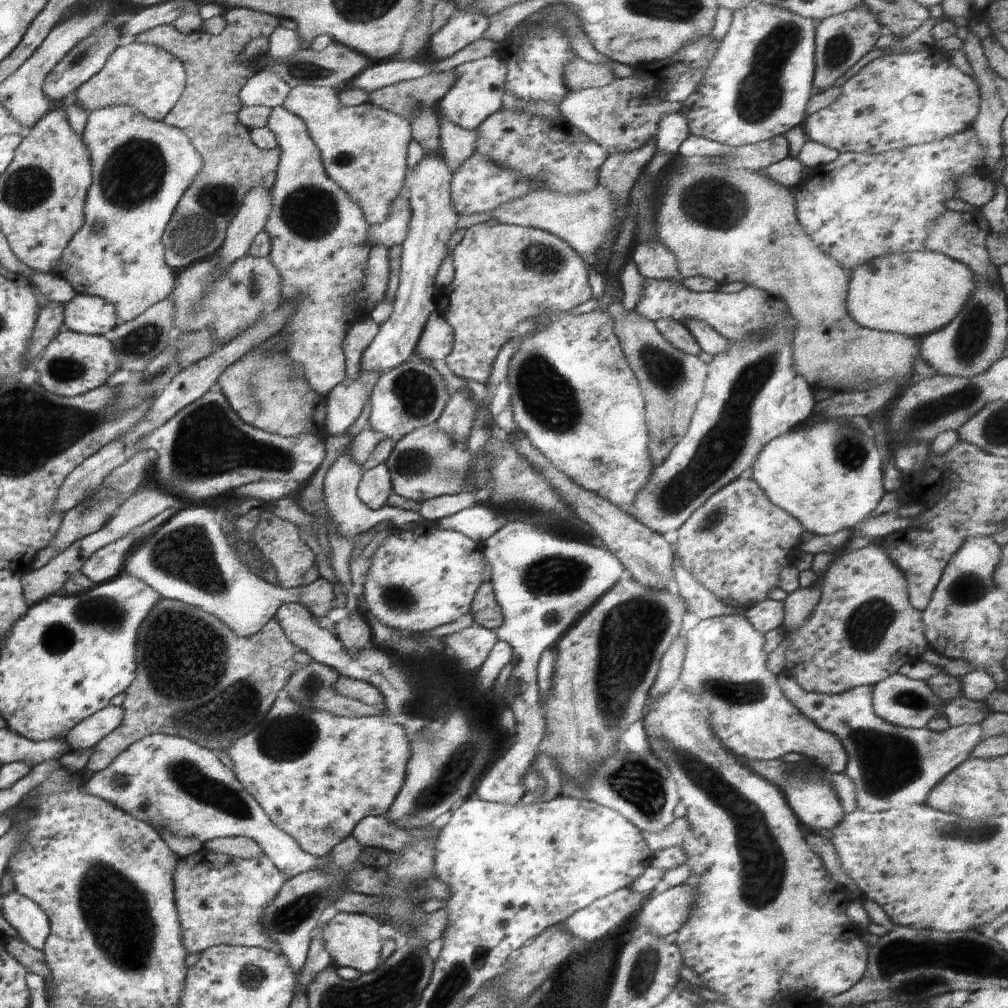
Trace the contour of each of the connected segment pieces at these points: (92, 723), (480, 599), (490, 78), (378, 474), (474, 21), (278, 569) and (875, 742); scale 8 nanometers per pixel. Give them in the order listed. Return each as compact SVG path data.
M108 704L106 708L82 719L64 738L69 743L69 750L76 751L79 748L90 749L97 746L104 736L120 726L123 716L122 705Z
M483 582L471 604L471 615L476 624L486 629L496 630L503 623L503 612L497 603L492 583Z
M482 57L455 66L453 68L454 84L440 101L444 117L460 128L474 131L483 120L488 118L488 115L494 114L503 106L506 71L505 62L498 57Z
M385 463L368 469L361 476L357 488L358 498L373 511L387 506L389 494L392 492L391 478Z
M459 11L445 24L444 28L430 36L429 46L437 59L456 54L470 43L482 38L489 18L486 15L469 15Z
M263 506L253 539L263 558L271 563L277 575L278 587L293 589L304 585L304 575L313 568L315 555L313 550L300 539L299 528L295 524L282 519L281 516L277 517L267 510L267 506Z
M777 674L780 688L794 703L802 714L806 715L816 726L840 739L847 752L847 765L845 768L848 778L854 782L854 798L858 809L869 813L879 813L890 809L905 809L914 805L926 804L931 790L940 780L947 777L957 766L960 766L969 756L972 749L980 742L982 736L980 725L960 725L949 727L945 731L933 732L927 727L913 729L901 727L894 723L884 722L874 711L872 706L872 687L862 685L847 690L839 695L826 693L809 693L802 690L795 678L788 674Z

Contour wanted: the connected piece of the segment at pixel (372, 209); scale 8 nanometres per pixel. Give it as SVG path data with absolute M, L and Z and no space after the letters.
M296 85L289 90L283 107L304 121L309 135L320 151L326 174L360 206L369 226L383 223L391 213L391 204L404 192L408 144L413 138L408 120L371 102L355 107L342 106L336 90L328 87Z

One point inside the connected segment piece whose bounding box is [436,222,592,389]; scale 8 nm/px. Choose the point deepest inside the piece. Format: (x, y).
(504, 274)

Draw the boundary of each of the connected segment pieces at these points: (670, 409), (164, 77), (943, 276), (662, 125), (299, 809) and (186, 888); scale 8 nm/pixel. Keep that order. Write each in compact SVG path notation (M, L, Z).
M621 300L618 303L612 303L606 311L608 311L615 320L616 336L620 339L620 346L628 361L628 366L636 375L639 389L645 400L645 419L647 429L650 432L650 440L652 440L648 445L649 457L655 467L666 460L672 447L677 442L680 442L684 434L686 434L697 402L703 395L707 377L707 364L699 357L686 354L678 350L675 346L672 346L672 344L658 332L655 323L642 318L635 310L630 312L625 311L622 308Z
M126 40L116 47L100 72L83 82L67 101L60 104L67 108L74 103L88 114L107 107L126 105L135 107L147 119L163 121L185 89L185 78L181 61L170 56L166 50L157 45L140 45Z
M934 251L900 253L873 258L850 272L846 306L852 319L860 326L879 331L896 332L922 338L944 328L952 322L964 303L971 296L976 284L976 275L965 264Z
M683 113L668 114L659 122L655 138L655 154L674 156L689 136L689 126Z
M280 696L280 698L274 701L264 720L253 729L253 732L248 733L245 737L236 739L236 742L233 742L227 753L230 755L232 762L234 762L233 773L236 775L236 778L256 799L256 802L270 817L270 820L280 830L285 830L286 833L292 836L305 853L320 858L330 853L334 846L342 842L349 834L352 834L356 824L364 817L368 815L387 814L390 805L396 800L407 777L407 764L412 756L410 739L411 736L406 734L402 725L392 722L391 719L382 714L356 718L335 717L324 711L312 710L308 707L300 706L300 703L290 700L286 696Z
M202 850L179 859L173 885L185 954L200 953L216 945L262 947L280 952L277 942L263 931L261 914L277 898L285 881L283 872L265 853L258 859L233 859Z

